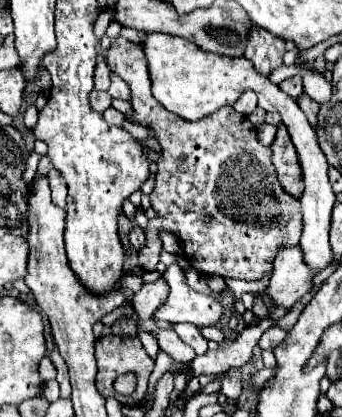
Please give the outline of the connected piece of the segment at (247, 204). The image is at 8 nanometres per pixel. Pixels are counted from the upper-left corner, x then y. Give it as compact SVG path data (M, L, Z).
M119 35L111 41L111 47L107 51L107 65L129 85L135 121L149 127L163 147L163 153L157 159L155 189L149 195L153 209L159 213L159 219L149 220L147 229L144 230L146 244L139 249L141 267L145 271L156 269L163 249L158 233L163 227L183 243L183 255L199 273L235 277L245 281L263 279L269 271L273 271L275 253L279 253L283 247L299 245L303 215L299 199L283 191L277 179L275 165L271 163L271 149L263 147L257 141L255 127L233 107L223 107L199 121L185 121L179 119L179 115L163 109L163 105L151 95L151 79L147 73L147 57L143 55L143 43L133 43Z

